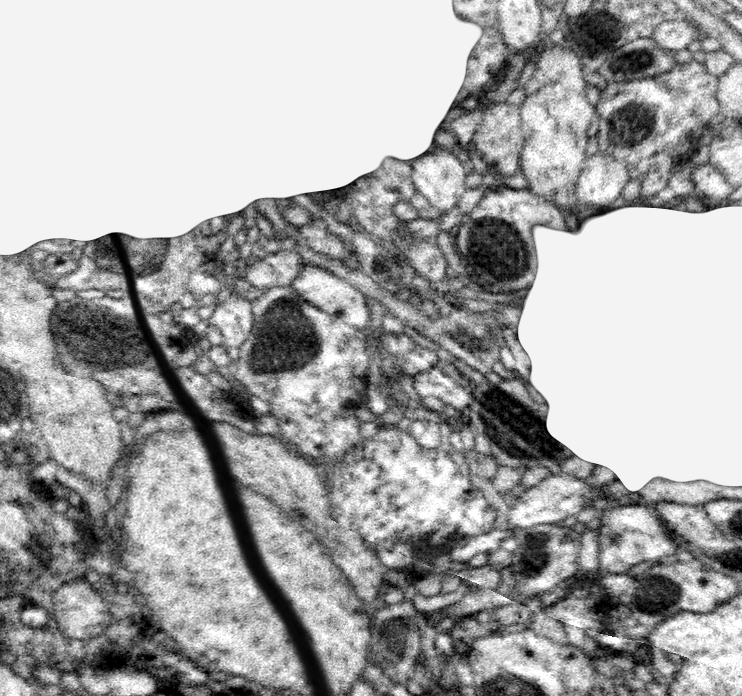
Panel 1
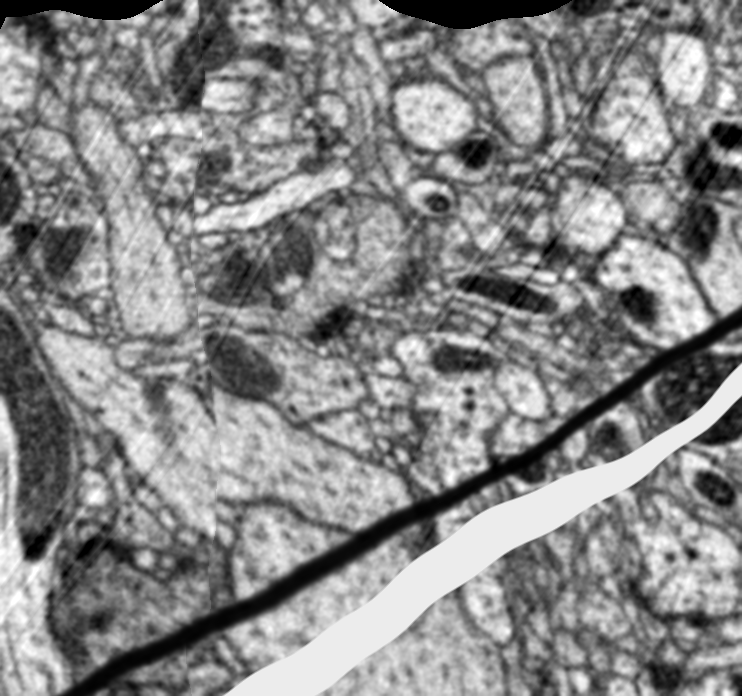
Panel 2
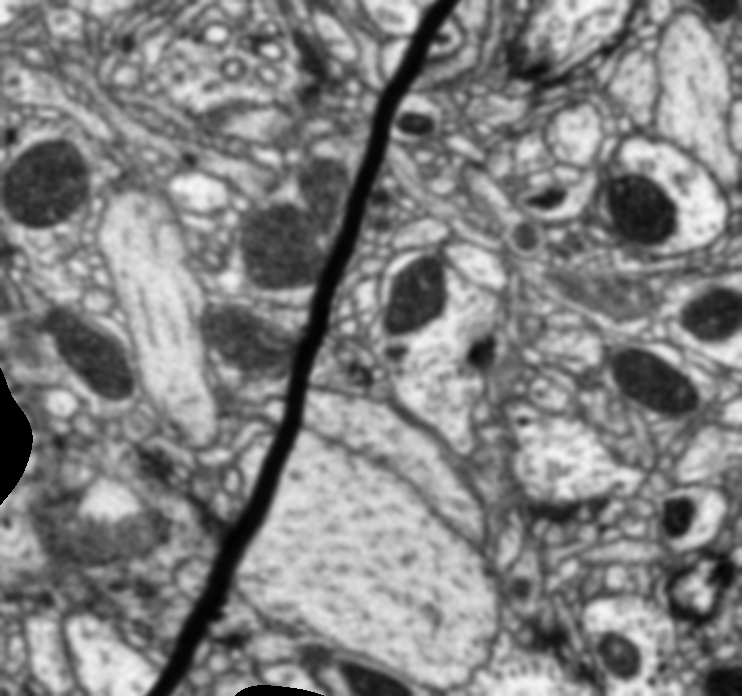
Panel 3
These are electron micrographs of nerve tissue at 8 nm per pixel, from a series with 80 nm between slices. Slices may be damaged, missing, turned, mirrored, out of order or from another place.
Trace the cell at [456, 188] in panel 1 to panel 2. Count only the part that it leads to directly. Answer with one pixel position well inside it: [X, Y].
[589, 218]

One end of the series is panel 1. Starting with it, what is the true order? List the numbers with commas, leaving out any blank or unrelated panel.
1, 3, 2

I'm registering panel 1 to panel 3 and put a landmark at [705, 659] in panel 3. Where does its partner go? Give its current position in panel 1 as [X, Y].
[626, 695]

